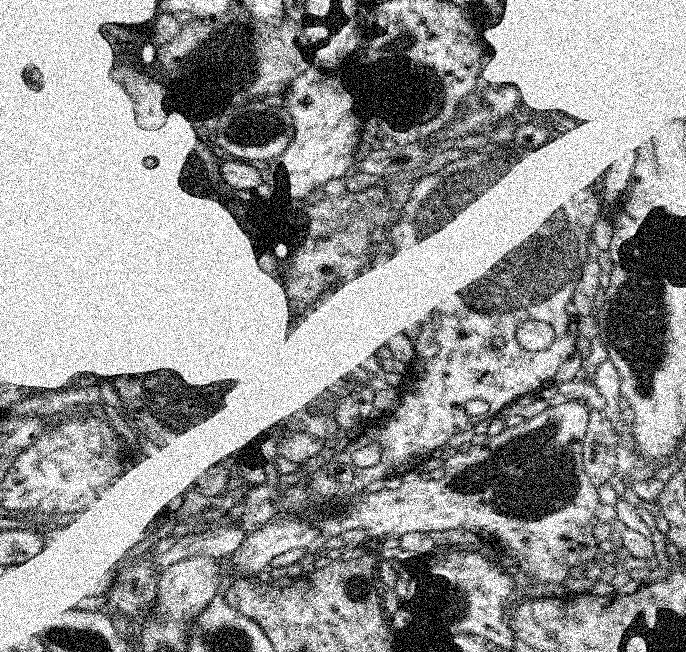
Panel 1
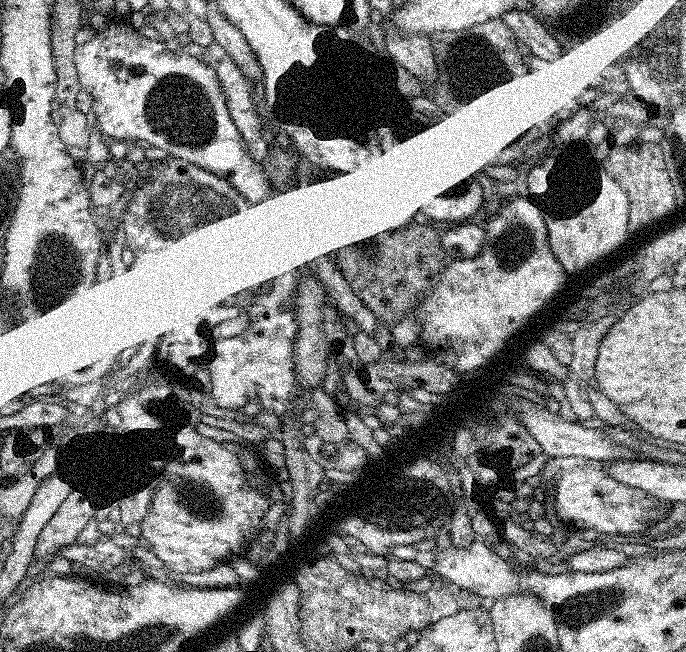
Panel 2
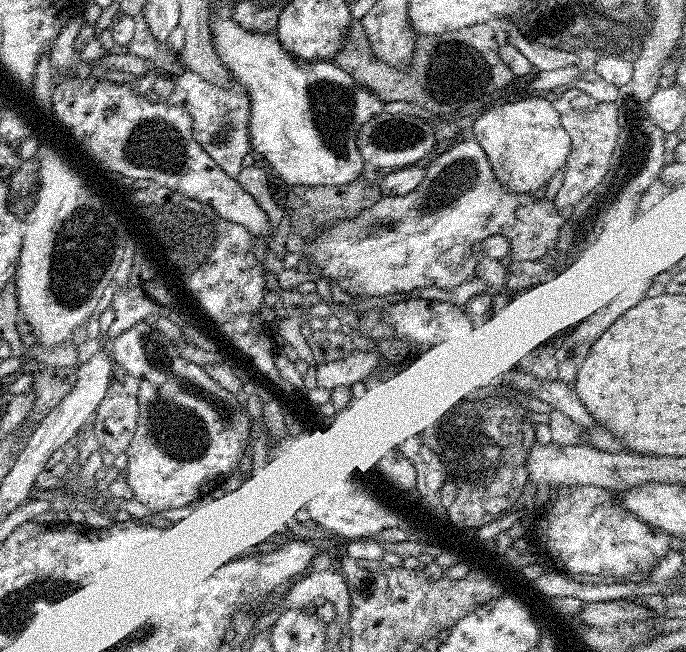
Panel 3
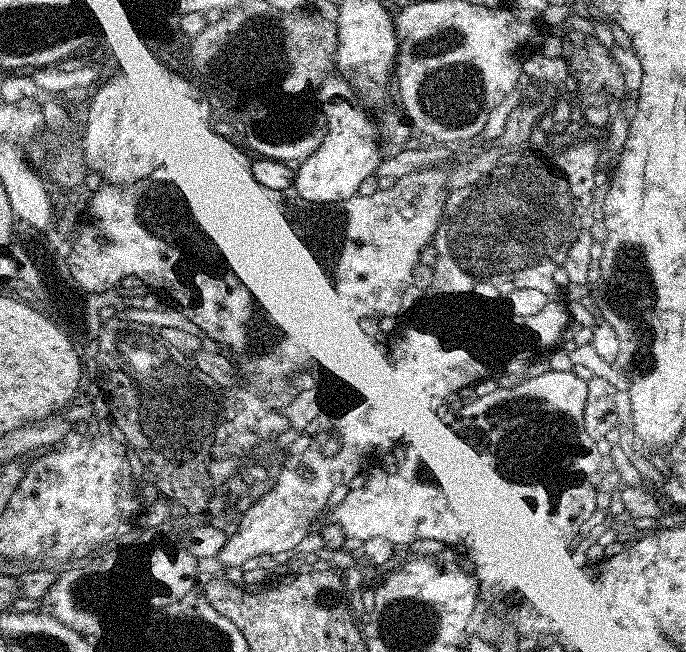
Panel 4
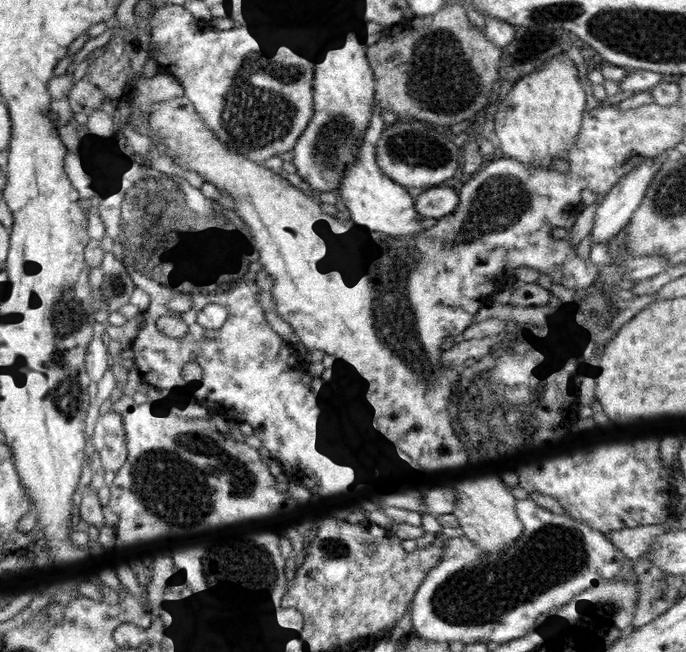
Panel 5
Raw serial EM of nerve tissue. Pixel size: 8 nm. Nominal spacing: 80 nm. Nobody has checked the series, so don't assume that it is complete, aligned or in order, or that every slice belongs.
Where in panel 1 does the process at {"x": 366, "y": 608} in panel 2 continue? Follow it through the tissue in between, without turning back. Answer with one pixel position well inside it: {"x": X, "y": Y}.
{"x": 330, "y": 617}

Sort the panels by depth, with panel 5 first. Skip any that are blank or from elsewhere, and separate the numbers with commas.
5, 4, 1, 3, 2

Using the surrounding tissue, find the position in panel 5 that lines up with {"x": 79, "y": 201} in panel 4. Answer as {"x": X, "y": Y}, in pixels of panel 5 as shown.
{"x": 581, "y": 194}

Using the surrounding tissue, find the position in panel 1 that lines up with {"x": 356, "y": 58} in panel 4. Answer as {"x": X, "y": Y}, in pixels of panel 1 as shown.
{"x": 324, "y": 60}

